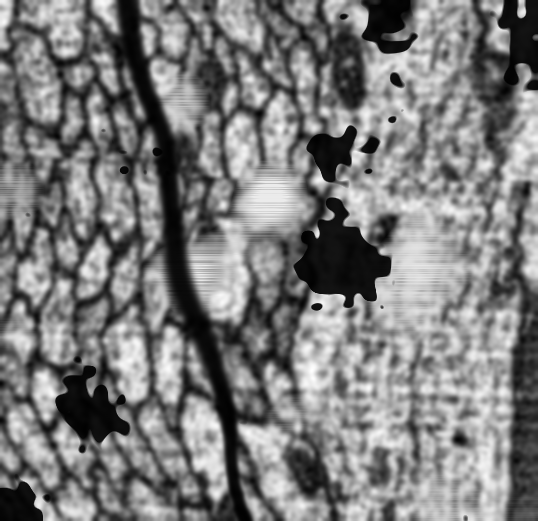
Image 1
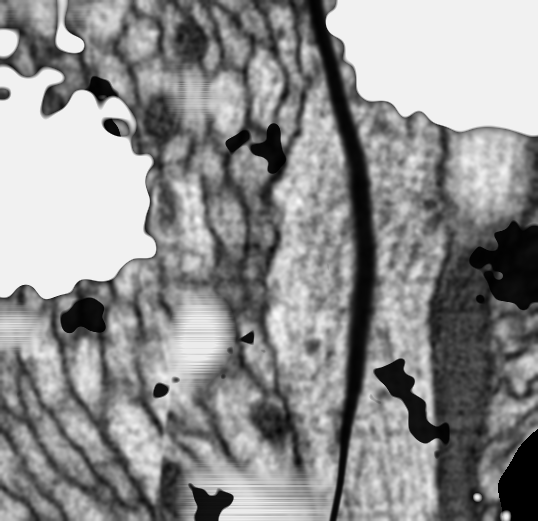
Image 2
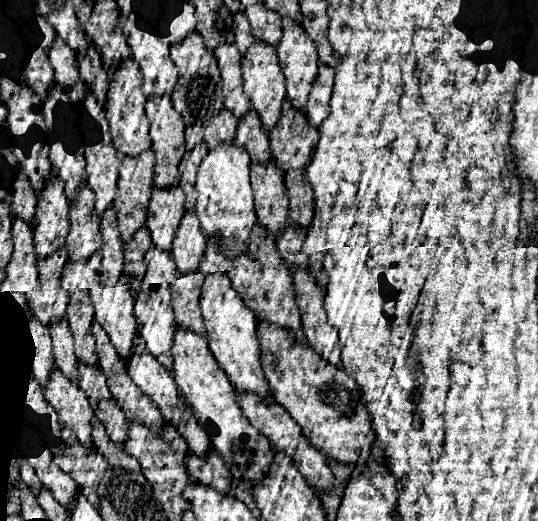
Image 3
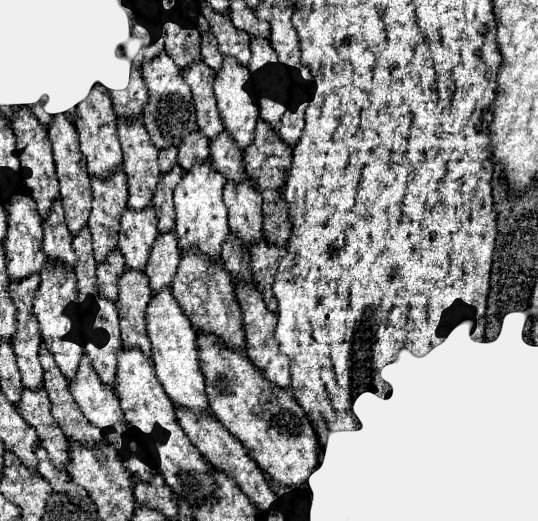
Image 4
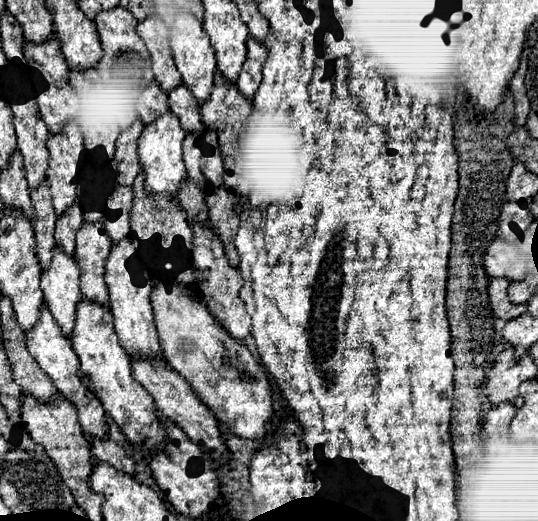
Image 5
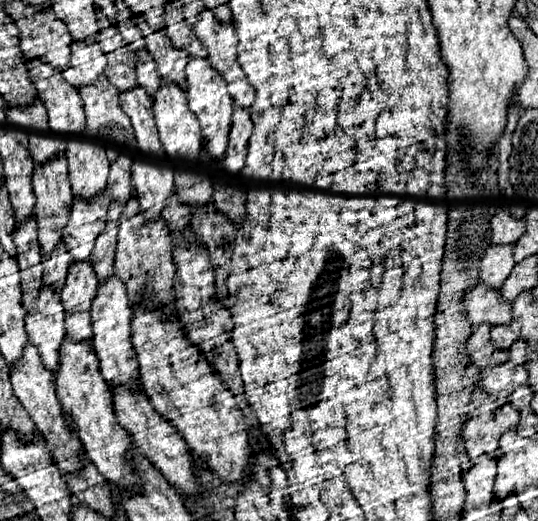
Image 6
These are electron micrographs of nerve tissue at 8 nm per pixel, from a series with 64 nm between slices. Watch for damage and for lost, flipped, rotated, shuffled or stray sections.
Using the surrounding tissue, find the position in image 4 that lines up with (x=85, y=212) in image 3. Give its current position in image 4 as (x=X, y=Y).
(x=60, y=242)

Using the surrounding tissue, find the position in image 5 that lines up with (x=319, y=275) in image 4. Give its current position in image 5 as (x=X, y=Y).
(x=279, y=234)

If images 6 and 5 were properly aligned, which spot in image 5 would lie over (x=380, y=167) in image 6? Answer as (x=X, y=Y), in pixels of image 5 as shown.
(x=393, y=94)

